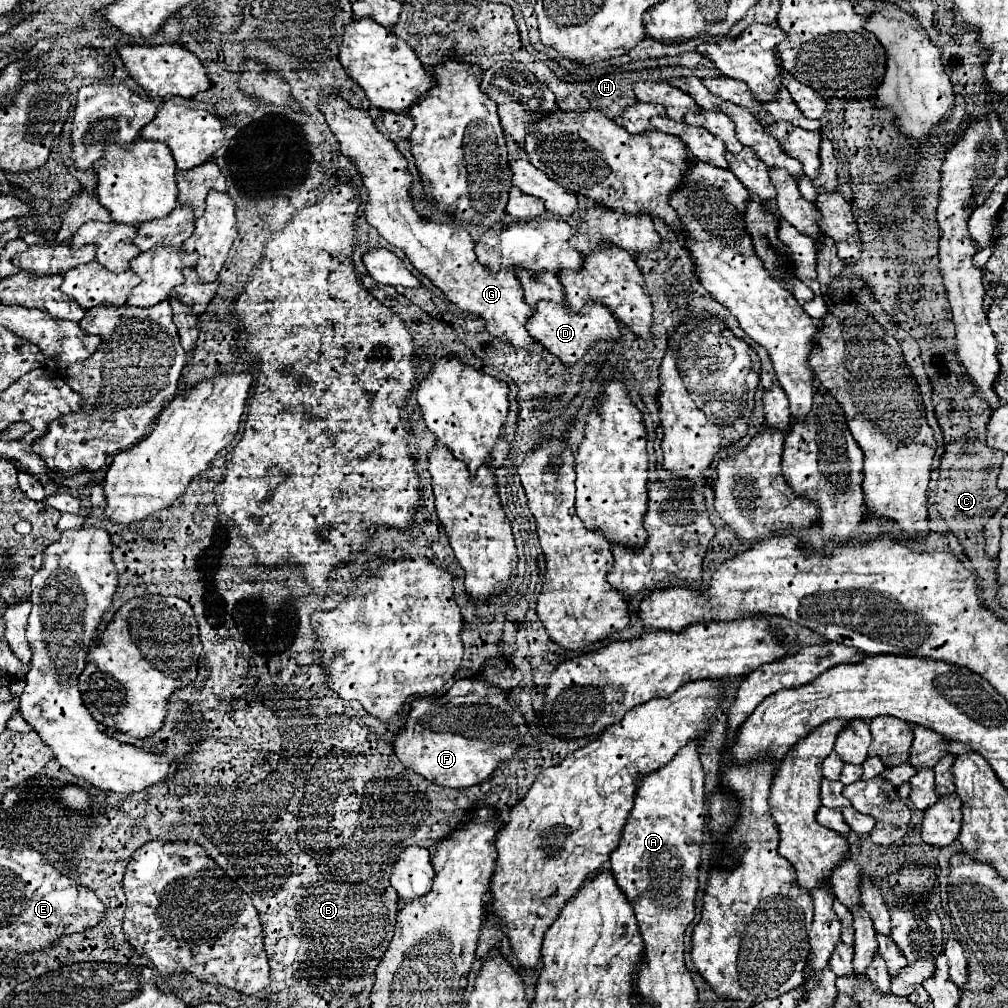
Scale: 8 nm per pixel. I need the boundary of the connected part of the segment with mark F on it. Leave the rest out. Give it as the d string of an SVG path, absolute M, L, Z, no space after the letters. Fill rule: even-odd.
M460 678L444 696L410 702L404 728L394 736L394 754L430 782L466 788L488 780L502 760L522 748L522 740L534 740L534 736L522 714L508 704L506 694L488 682Z

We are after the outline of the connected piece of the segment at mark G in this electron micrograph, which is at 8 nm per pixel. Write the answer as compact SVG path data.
M322 94L318 108L340 142L340 152L354 162L362 184L368 190L368 202L364 206L368 224L372 224L392 246L402 248L410 264L428 276L450 302L454 302L460 310L482 316L492 336L506 336L516 348L532 344L534 338L526 332L524 324L534 310L524 302L522 284L516 272L508 268L492 272L488 266L480 264L474 254L472 238L460 222L430 222L420 218L412 204L412 174L408 172L408 162L394 142L374 126L366 110L350 106L336 94Z

